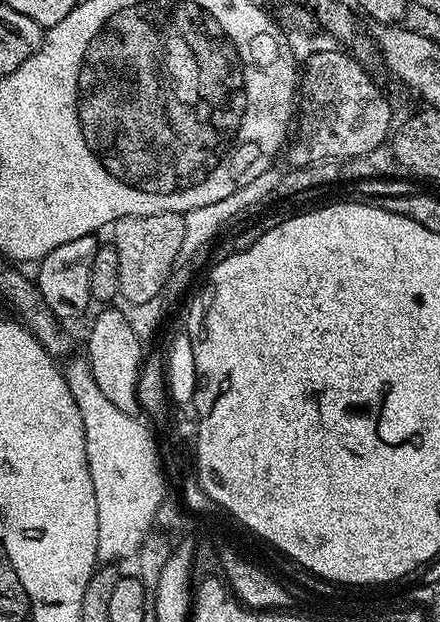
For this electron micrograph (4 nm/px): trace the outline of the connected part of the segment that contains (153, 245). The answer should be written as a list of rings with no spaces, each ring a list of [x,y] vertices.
[[[155,213],[123,217],[114,222],[115,229],[120,297],[128,300],[129,306],[134,306],[161,296],[170,271],[174,268],[174,259],[178,259],[178,251],[182,251],[182,235],[186,235],[184,214]]]

